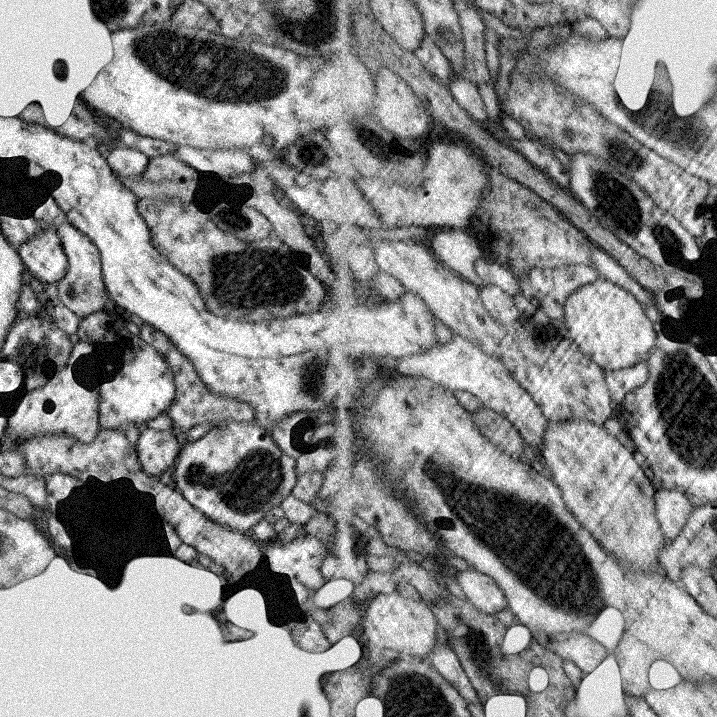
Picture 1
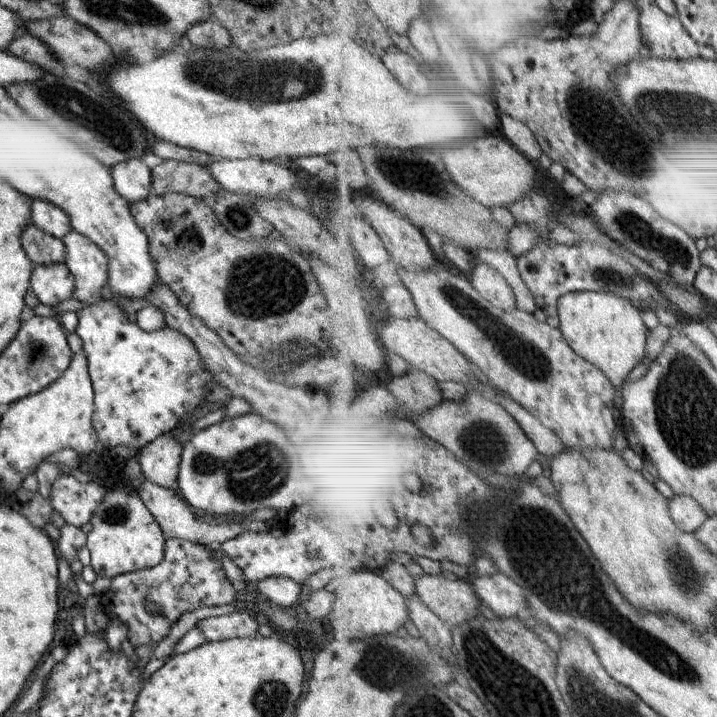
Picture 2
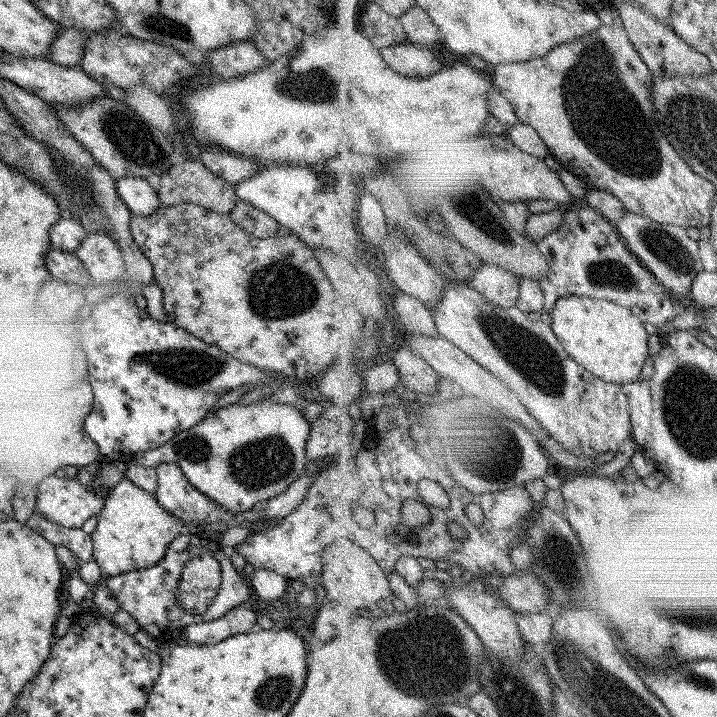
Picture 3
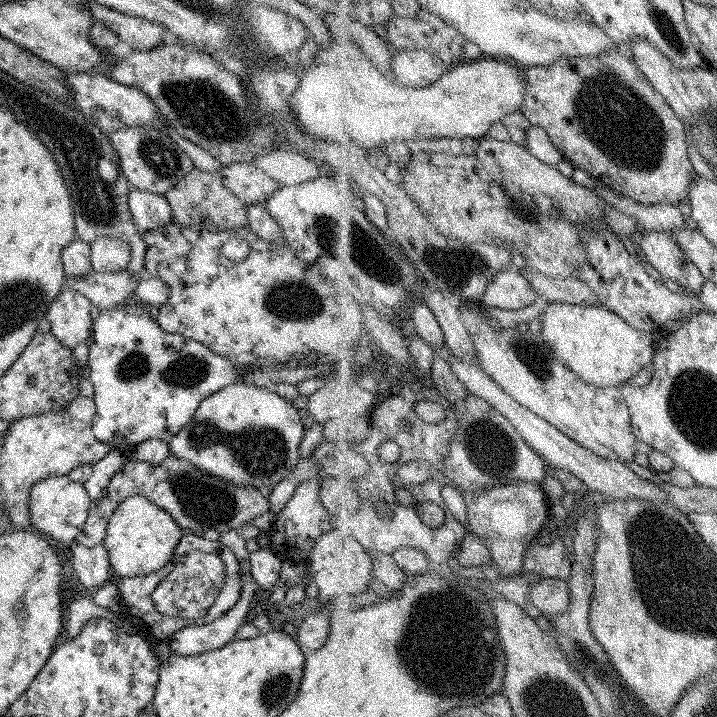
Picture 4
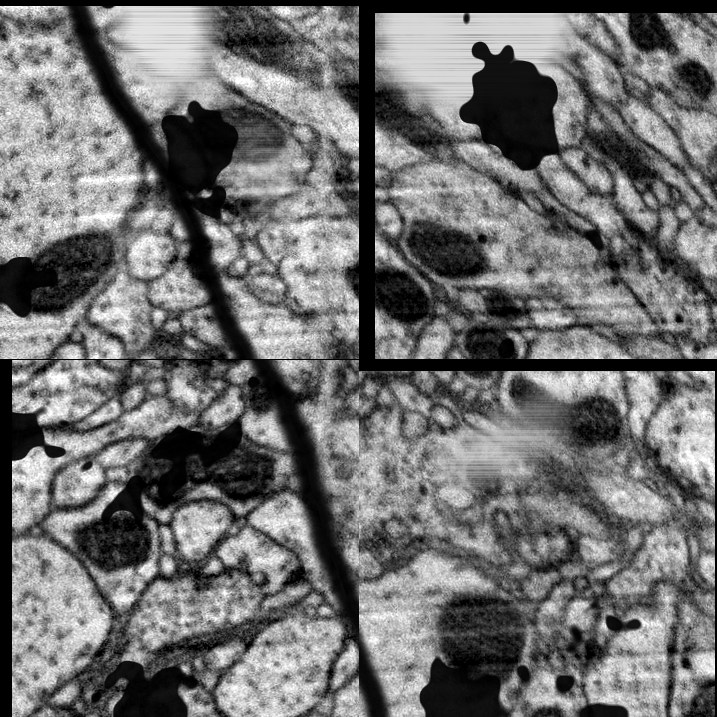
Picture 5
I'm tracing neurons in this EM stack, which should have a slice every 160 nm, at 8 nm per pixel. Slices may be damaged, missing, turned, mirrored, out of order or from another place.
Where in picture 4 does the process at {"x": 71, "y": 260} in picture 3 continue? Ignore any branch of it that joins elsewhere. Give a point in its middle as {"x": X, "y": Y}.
{"x": 104, "y": 291}

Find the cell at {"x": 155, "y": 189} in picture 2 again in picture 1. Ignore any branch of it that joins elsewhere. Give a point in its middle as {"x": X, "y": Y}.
{"x": 168, "y": 168}

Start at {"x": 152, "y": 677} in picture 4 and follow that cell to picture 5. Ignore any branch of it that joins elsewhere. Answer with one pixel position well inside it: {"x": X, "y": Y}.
{"x": 119, "y": 545}

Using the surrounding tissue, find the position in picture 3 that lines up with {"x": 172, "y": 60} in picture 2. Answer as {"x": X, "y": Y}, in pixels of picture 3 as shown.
{"x": 172, "y": 60}

